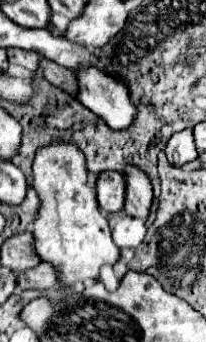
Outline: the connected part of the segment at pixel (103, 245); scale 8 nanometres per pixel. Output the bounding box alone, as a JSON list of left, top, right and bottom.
[29,142,119,288]

